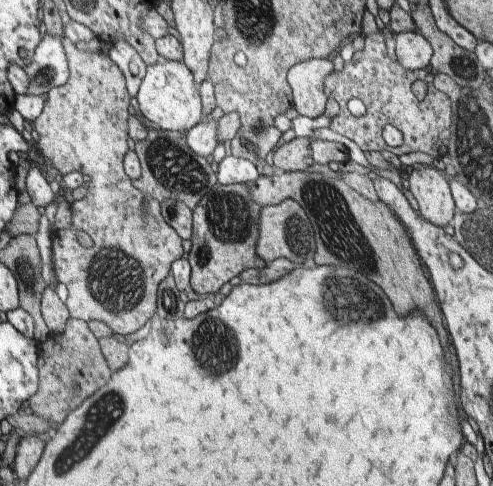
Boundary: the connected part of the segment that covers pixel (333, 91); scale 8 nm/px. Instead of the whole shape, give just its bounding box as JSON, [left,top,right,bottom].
[324,31,452,159]

